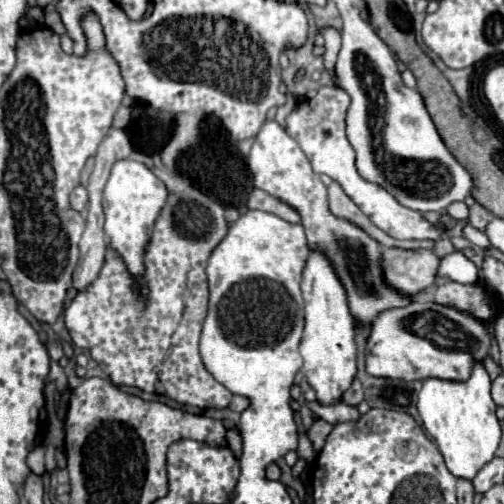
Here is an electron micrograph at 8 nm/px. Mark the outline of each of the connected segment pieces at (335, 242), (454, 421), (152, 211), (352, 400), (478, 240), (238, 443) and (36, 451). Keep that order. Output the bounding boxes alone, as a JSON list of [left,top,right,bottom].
[[234,61,414,329],[418,365,500,481],[102,159,168,299],[342,379,364,405],[464,225,492,249],[226,427,242,457],[28,445,46,475]]

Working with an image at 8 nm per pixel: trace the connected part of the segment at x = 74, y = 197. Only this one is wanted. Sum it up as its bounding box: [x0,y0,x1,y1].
[70,185,88,211]

